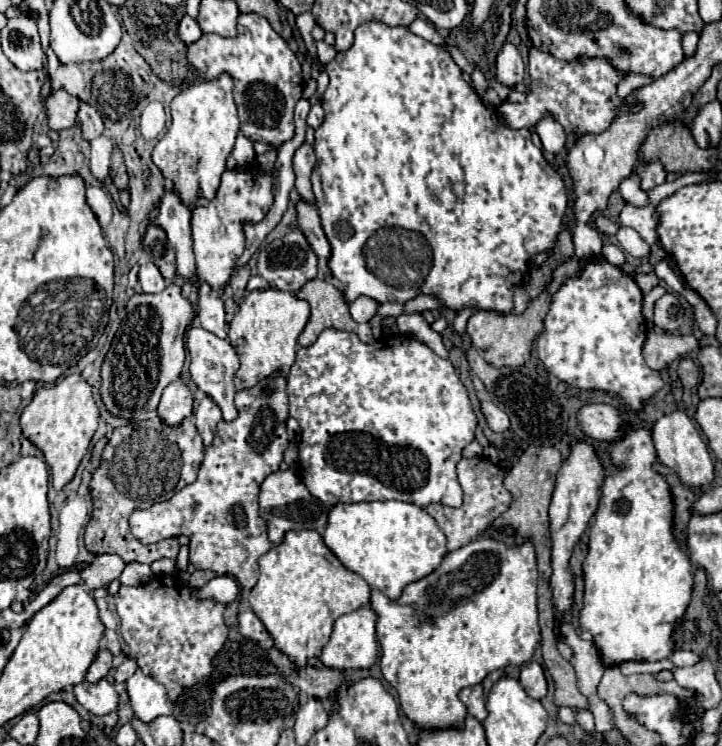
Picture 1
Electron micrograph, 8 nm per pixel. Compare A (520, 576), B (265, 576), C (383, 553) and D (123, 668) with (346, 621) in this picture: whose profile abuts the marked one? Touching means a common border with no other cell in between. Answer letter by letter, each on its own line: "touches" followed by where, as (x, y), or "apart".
A: touches (375, 631)
B: touches (334, 623)
C: apart
D: apart

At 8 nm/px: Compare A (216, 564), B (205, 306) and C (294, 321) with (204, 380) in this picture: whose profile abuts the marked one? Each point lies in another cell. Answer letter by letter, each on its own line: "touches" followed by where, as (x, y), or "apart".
A: touches (236, 410)
B: touches (209, 331)
C: touches (239, 363)

